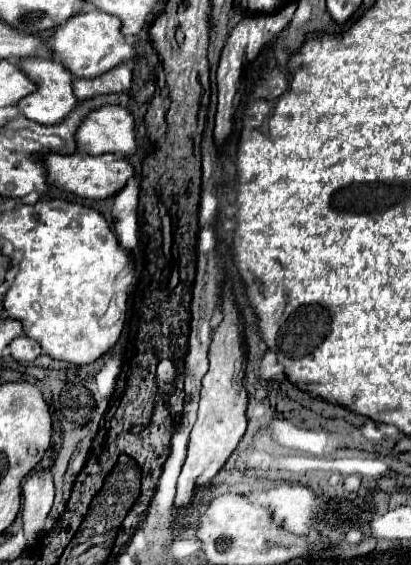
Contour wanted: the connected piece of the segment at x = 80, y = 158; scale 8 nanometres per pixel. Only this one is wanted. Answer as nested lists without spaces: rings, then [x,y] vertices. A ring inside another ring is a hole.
[[[49,154],[45,156],[45,168],[49,168],[49,180],[53,180],[55,188],[63,188],[75,196],[87,200],[105,200],[115,196],[119,190],[125,188],[129,178],[133,178],[133,166],[127,158],[105,154],[105,156],[91,156],[91,154]]]

